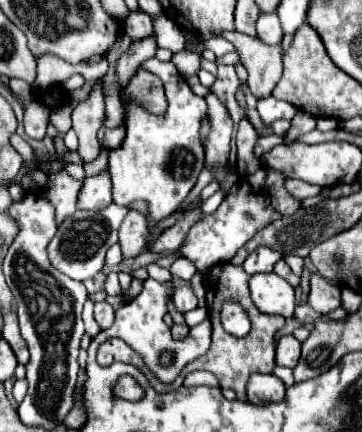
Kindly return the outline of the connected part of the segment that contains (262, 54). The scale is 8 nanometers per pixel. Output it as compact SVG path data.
M224 31L222 39L236 45L242 63L248 71L248 87L256 99L266 99L282 75L282 51L280 45L264 45L258 37L246 37L238 31Z

